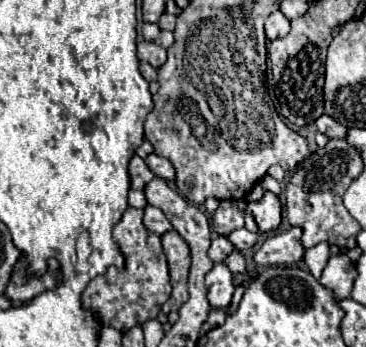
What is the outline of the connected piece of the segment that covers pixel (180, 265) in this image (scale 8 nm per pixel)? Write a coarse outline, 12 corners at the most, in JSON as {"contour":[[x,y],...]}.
{"contour":[[175,230],[161,236],[173,294],[161,310],[169,314],[189,300],[191,254]]}

